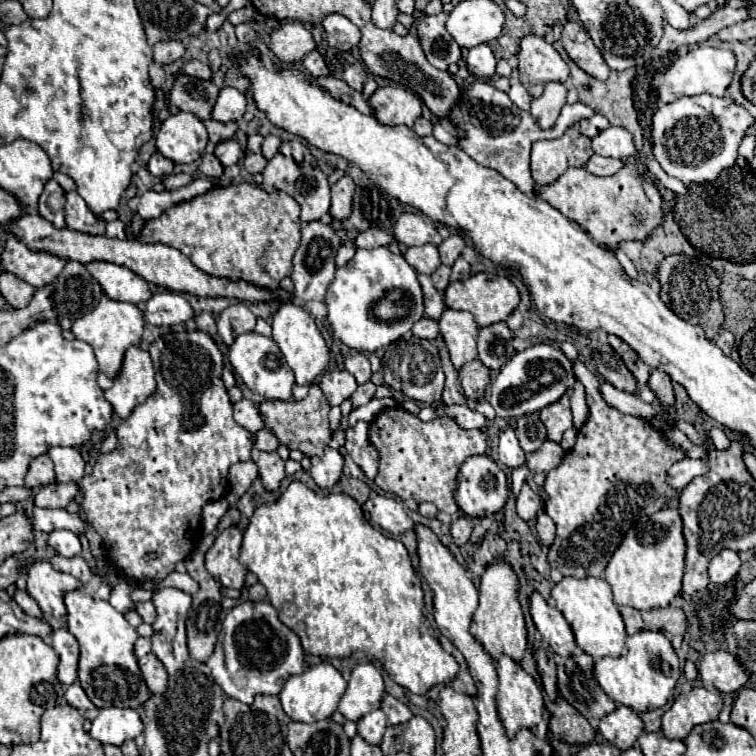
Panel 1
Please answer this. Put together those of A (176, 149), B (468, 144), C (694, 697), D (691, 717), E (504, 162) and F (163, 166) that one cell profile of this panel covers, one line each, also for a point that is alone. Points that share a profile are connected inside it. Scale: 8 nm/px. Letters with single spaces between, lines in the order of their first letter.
A
B E
C D
F

